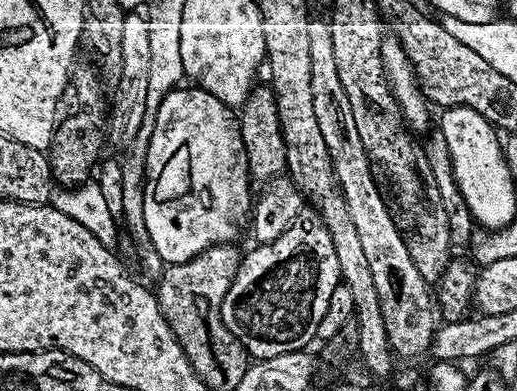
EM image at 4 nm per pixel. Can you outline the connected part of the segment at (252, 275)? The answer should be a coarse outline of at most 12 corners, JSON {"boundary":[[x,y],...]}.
{"boundary":[[297,219],[246,250],[223,325],[254,360],[305,351],[342,282]]}

